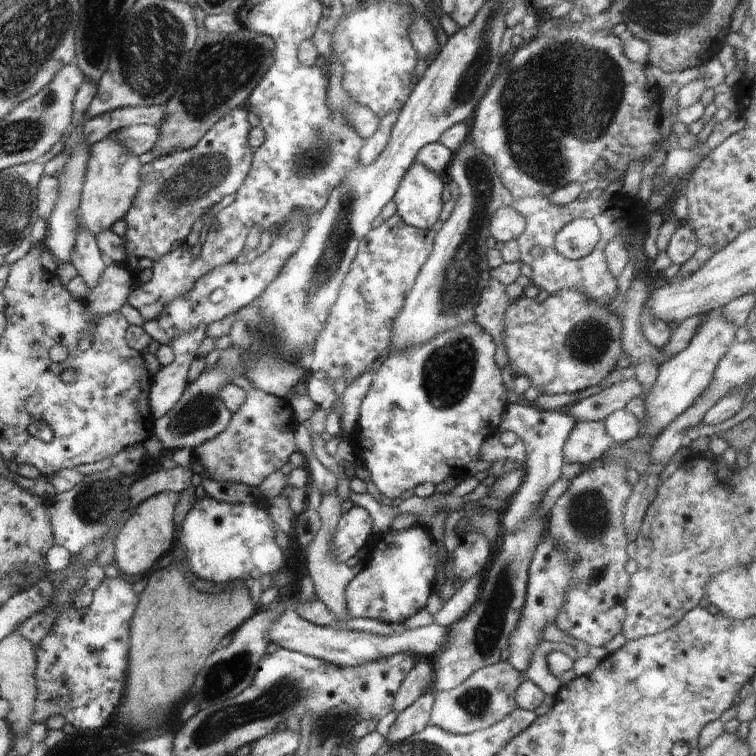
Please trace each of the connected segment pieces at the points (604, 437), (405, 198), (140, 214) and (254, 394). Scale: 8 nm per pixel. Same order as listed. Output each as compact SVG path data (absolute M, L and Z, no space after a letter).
M578 421L563 448L565 464L590 464L615 445L606 432L604 421Z
M414 161L393 196L398 216L414 228L431 229L440 220L443 188L438 174Z
M246 107L234 108L214 124L196 146L141 165L140 188L123 218L127 230L122 242L131 264L140 258L156 262L166 256L176 242L184 243L198 218L217 206L224 196L238 192L252 168L254 154L248 143L251 129L248 113Z
M258 389L250 390L246 393L244 404L238 408L238 412L232 414L228 428L224 432L220 432L218 436L197 446L192 450L192 455L197 457L203 470L212 480L257 487L265 478L268 478L273 472L278 472L278 469L281 469L290 460L290 454L296 450L295 428L298 428L298 422L294 418L294 412L291 411L287 399L266 394Z

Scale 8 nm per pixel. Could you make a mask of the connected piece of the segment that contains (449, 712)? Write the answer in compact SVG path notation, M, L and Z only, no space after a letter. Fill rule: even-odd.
M498 661L496 664L478 669L462 684L450 690L435 691L430 724L462 736L486 730L517 709L516 690L525 678L524 674L518 672L508 661Z

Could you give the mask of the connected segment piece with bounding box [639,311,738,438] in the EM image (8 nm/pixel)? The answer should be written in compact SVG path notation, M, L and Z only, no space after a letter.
M713 311L706 314L706 320L698 326L690 344L659 367L656 384L646 396L646 402L643 402L647 410L648 422L646 426L640 426L639 435L646 438L658 436L681 412L694 404L694 401L710 386L718 362L737 341L734 336L736 330L738 328L732 322L728 322L720 312Z

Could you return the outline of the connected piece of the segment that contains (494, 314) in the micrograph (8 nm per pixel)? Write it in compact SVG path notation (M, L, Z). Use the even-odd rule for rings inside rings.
M489 280L476 304L472 320L490 332L496 344L496 364L504 368L508 364L504 348L504 314L512 300L506 292L506 285L498 280Z

